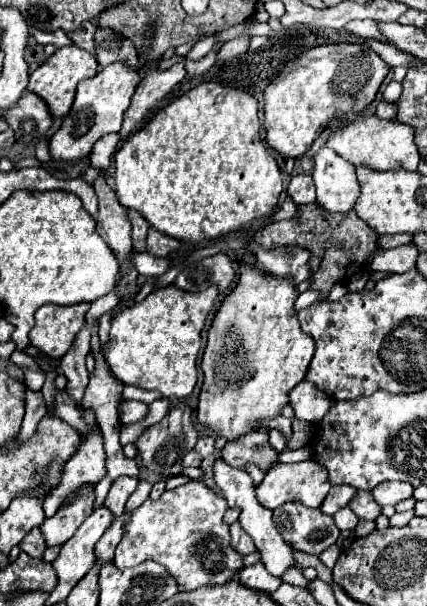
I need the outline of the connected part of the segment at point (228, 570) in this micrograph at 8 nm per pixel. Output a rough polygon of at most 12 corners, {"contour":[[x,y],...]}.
{"contour":[[187,482],[133,512],[117,568],[153,558],[179,590],[243,568],[225,498]]}

